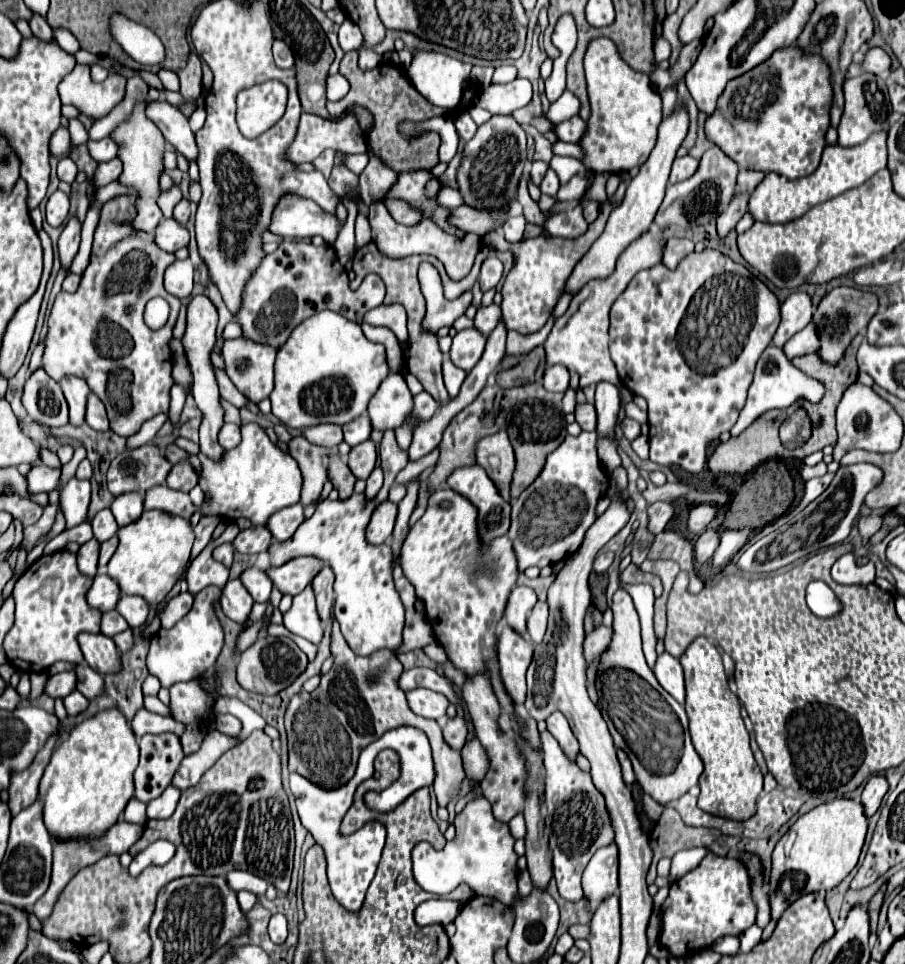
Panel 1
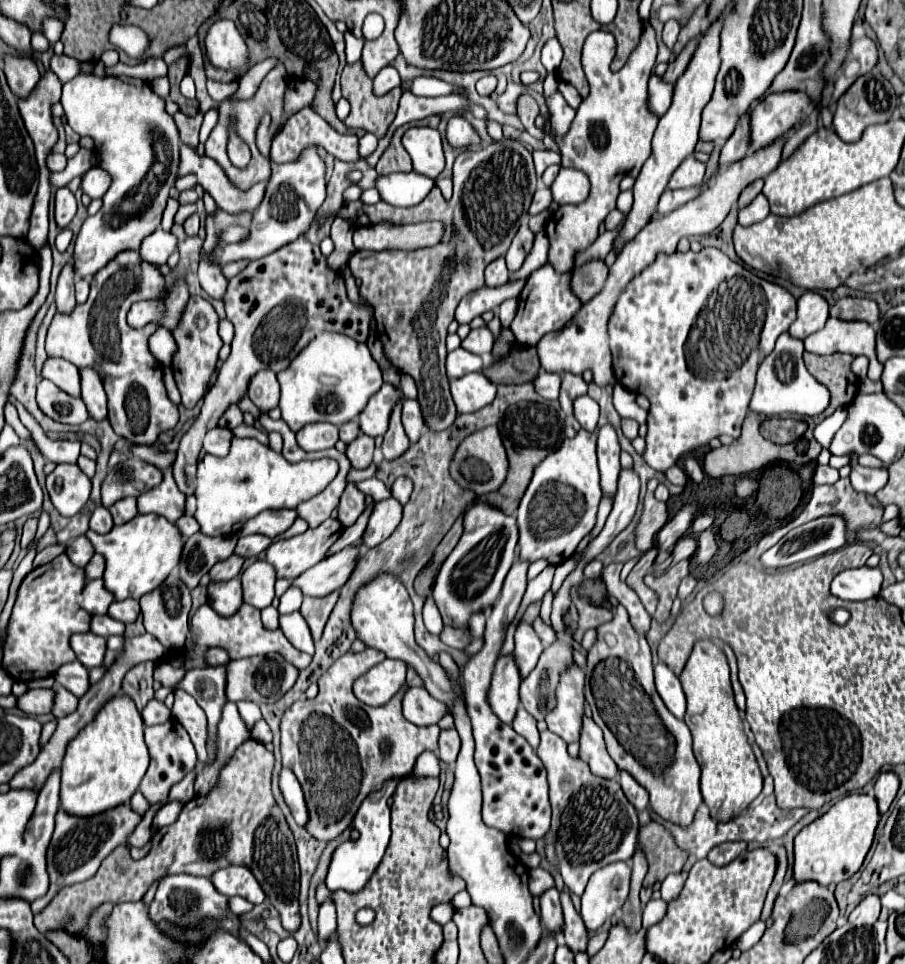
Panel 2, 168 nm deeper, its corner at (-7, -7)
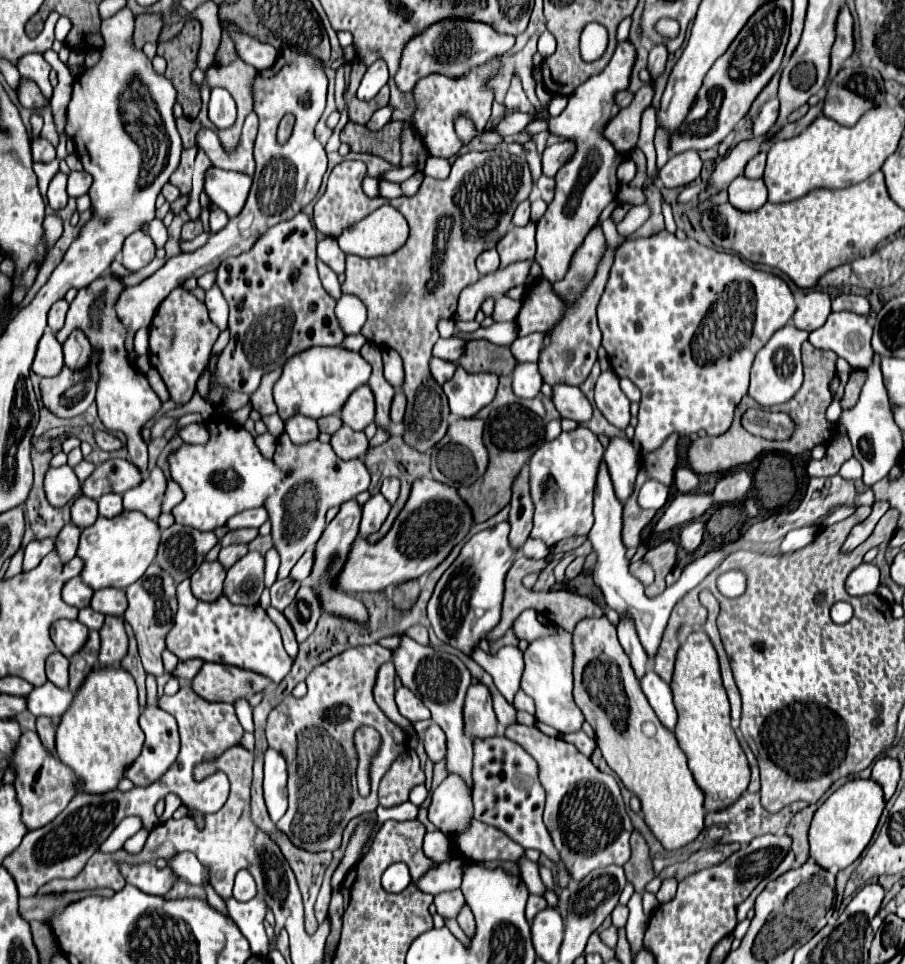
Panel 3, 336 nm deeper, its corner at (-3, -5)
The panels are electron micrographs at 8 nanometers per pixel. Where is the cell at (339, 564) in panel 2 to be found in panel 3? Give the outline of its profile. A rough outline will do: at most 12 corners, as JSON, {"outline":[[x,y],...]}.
{"outline":[[413,481],[377,543],[355,539],[337,587],[379,593],[419,579],[467,537],[455,487]]}

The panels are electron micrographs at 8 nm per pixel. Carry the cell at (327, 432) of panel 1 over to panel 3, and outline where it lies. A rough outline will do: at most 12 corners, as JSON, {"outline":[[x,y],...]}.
{"outline":[[293,415],[285,433],[293,443],[307,443],[319,435],[311,417]]}

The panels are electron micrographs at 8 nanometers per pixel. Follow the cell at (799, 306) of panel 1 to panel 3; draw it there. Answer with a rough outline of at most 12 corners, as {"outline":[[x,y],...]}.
{"outline":[[809,291],[797,301],[793,325],[819,329],[831,313],[831,297]]}

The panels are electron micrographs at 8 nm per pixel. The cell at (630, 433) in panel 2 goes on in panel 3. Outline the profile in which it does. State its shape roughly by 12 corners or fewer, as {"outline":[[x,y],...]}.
{"outline":[[613,371],[595,383],[595,405],[617,429],[629,425],[629,399]]}

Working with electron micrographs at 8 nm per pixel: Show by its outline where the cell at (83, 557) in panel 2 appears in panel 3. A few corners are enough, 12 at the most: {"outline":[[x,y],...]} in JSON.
{"outline":[[67,523],[55,539],[63,563],[75,557],[81,529]]}

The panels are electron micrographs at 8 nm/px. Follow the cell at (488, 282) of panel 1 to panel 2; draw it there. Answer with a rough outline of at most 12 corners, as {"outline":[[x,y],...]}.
{"outline":[[505,257],[487,265],[485,283],[501,287],[509,281]]}

